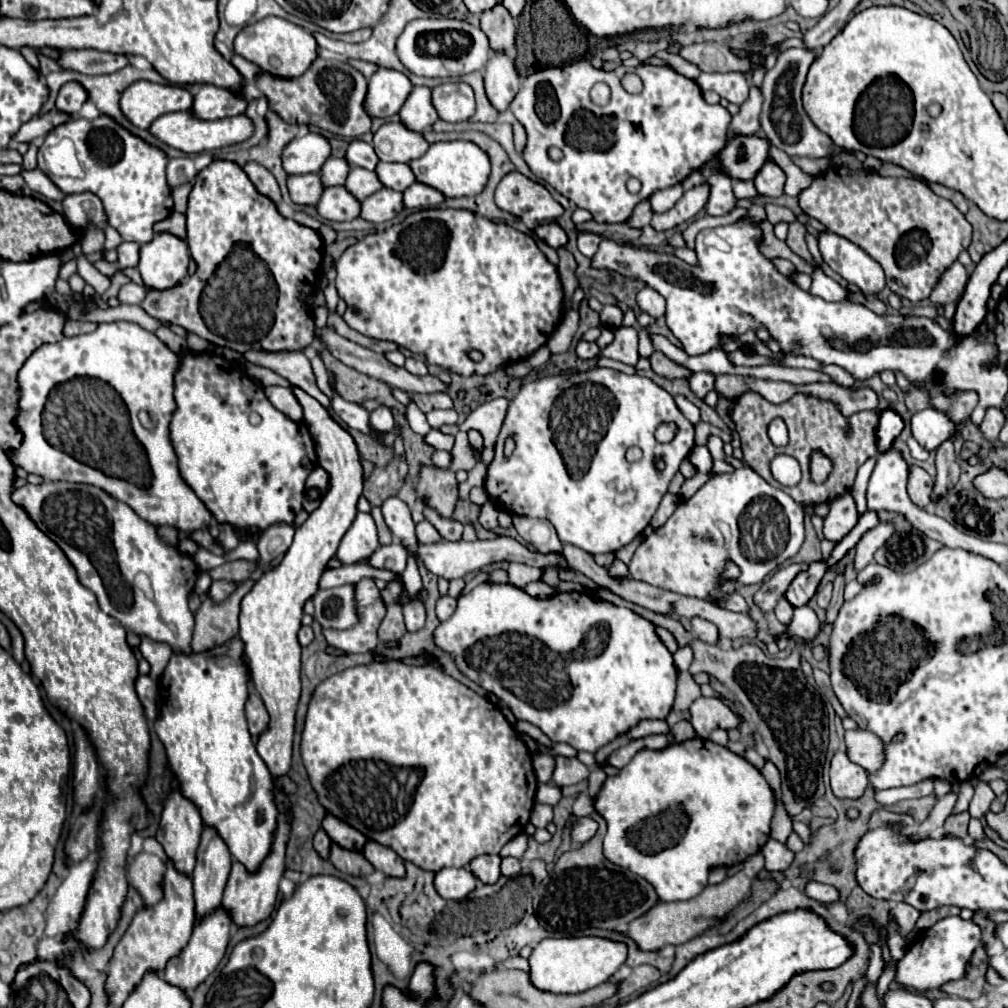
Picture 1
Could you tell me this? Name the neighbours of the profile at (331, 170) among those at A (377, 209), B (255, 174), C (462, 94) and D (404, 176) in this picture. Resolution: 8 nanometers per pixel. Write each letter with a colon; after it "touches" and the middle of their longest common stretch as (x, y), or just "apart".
A: apart
B: apart
C: apart
D: apart

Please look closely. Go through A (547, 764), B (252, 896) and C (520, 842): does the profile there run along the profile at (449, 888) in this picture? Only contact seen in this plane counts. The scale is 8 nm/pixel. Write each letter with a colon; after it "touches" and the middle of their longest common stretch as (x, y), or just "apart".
A: apart
B: apart
C: apart

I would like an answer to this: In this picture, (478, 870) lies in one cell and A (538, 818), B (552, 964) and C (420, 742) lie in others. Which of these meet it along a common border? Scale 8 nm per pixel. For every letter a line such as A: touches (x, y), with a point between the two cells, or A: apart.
A: apart
B: apart
C: touches (481, 855)

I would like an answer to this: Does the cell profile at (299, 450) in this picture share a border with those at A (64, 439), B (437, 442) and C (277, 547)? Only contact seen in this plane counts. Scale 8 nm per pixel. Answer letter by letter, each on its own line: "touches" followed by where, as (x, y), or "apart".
A: touches (173, 447)
B: apart
C: touches (277, 523)

